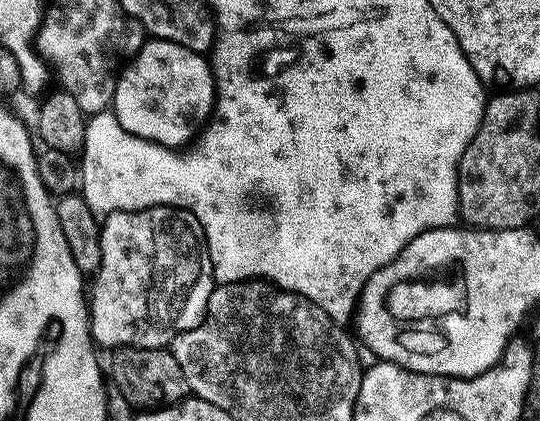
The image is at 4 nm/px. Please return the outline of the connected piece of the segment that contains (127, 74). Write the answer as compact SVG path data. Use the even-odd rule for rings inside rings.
M151 37L120 70L115 86L113 118L130 135L179 149L196 138L215 101L215 75L208 60L192 49L185 49L185 45Z

